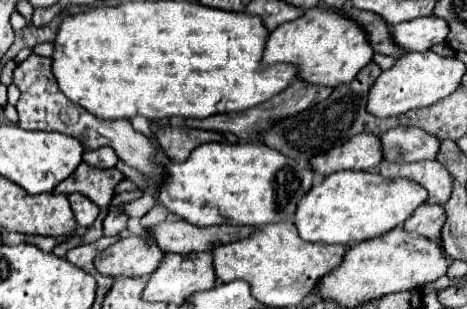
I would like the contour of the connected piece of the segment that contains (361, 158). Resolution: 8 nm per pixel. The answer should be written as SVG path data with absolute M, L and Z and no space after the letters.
M361 133L351 137L351 141L343 145L337 145L325 153L311 157L309 165L313 173L319 175L329 175L341 169L367 171L381 163L381 155L383 153L379 153L379 137L371 133Z

